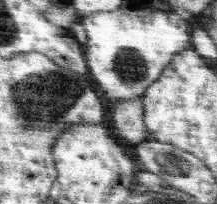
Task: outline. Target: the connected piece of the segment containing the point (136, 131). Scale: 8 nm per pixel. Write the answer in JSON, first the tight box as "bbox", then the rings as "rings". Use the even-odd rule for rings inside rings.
{"bbox":[112,98,151,147],"rings":[[[141,98],[118,102],[112,114],[113,134],[122,140],[122,143],[133,147],[151,139],[151,133],[144,123],[144,103]]]}

